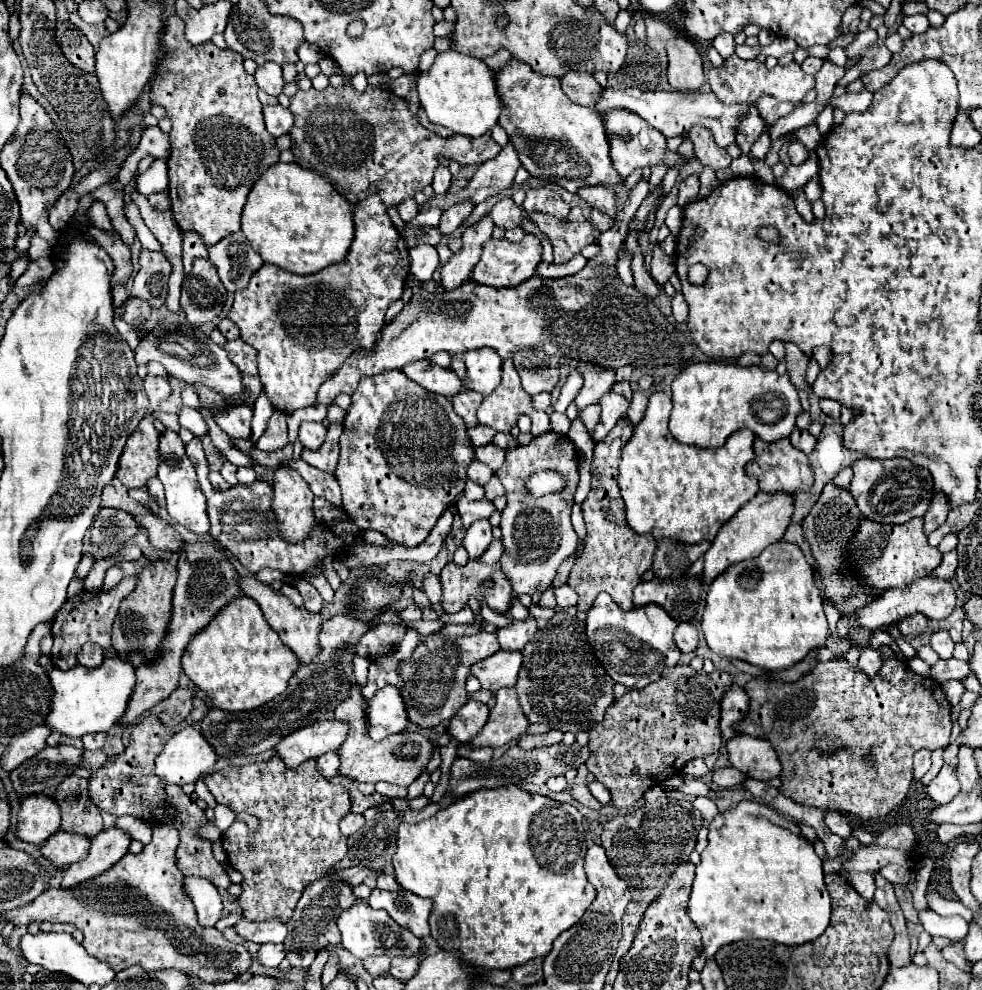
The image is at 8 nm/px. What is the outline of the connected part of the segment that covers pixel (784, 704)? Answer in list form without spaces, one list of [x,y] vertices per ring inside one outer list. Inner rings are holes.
[[[881,646],[879,652],[883,652],[883,672],[877,672],[877,676],[867,676],[861,672],[861,668],[855,664],[851,666],[847,660],[839,658],[839,660],[827,660],[827,662],[821,662],[817,664],[817,668],[813,672],[809,672],[809,676],[803,676],[799,682],[793,682],[793,684],[777,684],[777,682],[767,682],[765,678],[753,678],[753,682],[745,684],[745,692],[749,696],[749,710],[747,714],[733,726],[735,732],[741,732],[741,734],[749,734],[749,736],[757,736],[757,738],[765,738],[773,744],[779,760],[781,760],[781,786],[779,786],[779,792],[787,798],[791,798],[793,802],[797,804],[805,804],[805,806],[815,806],[815,808],[827,808],[827,810],[835,810],[835,812],[849,812],[853,816],[859,816],[861,820],[871,820],[871,818],[877,818],[877,816],[887,816],[895,806],[899,806],[907,792],[909,792],[909,786],[913,782],[913,754],[921,748],[927,748],[927,750],[937,750],[937,748],[945,748],[949,744],[949,736],[951,736],[951,728],[953,728],[953,722],[951,722],[951,704],[941,688],[939,682],[935,682],[933,678],[923,678],[919,674],[915,674],[907,662],[901,662],[893,656],[893,650],[891,646]],[[867,752],[873,752],[877,758],[881,758],[881,766],[873,766],[869,768],[865,762],[863,762],[863,754]]]

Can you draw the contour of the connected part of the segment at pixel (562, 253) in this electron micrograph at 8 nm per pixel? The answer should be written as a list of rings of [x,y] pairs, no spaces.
[[[573,206],[568,220],[563,222],[539,212],[529,216],[537,222],[537,226],[545,233],[553,246],[561,246],[561,248],[553,248],[553,256],[557,258],[557,264],[571,260],[575,254],[581,252],[581,248],[594,242],[592,224],[585,218],[579,206]]]

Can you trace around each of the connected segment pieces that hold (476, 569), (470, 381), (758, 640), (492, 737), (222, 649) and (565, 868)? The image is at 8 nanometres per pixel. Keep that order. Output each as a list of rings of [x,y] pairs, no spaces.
[[[493,540],[489,546],[489,552],[485,552],[485,556],[481,556],[481,560],[469,560],[467,566],[463,566],[463,568],[449,562],[439,574],[439,580],[443,586],[443,596],[445,596],[443,610],[447,614],[455,614],[467,604],[469,596],[475,596],[477,600],[485,600],[489,604],[489,608],[505,612],[509,608],[513,590],[511,590],[511,584],[501,570],[501,562],[499,562],[501,556],[503,556],[503,544],[501,544],[501,540]]]
[[[477,348],[463,356],[467,368],[463,390],[473,390],[483,396],[491,394],[501,382],[501,358],[497,352],[493,352],[493,348]]]
[[[781,540],[765,548],[757,558],[737,562],[729,566],[725,572],[721,572],[709,584],[705,610],[701,618],[701,630],[707,646],[715,654],[723,658],[737,658],[763,670],[785,670],[801,662],[813,648],[823,646],[829,636],[823,600],[813,584],[813,570],[807,564],[799,546]]]
[[[501,688],[497,690],[497,704],[489,714],[487,724],[469,744],[471,748],[505,746],[507,742],[523,736],[527,726],[529,722],[525,720],[525,714],[517,704],[515,688]]]
[[[241,596],[225,604],[221,612],[189,642],[181,658],[182,669],[189,680],[207,694],[215,708],[243,712],[267,704],[285,692],[289,678],[297,670],[297,656],[269,628],[259,604]]]
[[[501,786],[501,788],[481,788],[477,792],[471,792],[467,796],[463,796],[461,800],[449,804],[447,808],[439,810],[433,818],[421,820],[417,824],[407,824],[401,822],[399,824],[399,836],[397,836],[397,850],[393,854],[393,868],[395,868],[395,878],[397,882],[417,894],[417,896],[425,896],[429,900],[433,900],[433,910],[429,916],[429,926],[431,926],[431,936],[437,940],[439,948],[443,950],[457,950],[461,954],[461,960],[465,964],[471,964],[475,968],[485,968],[485,970],[505,970],[505,968],[515,968],[521,966],[533,958],[539,956],[547,956],[553,948],[555,938],[569,930],[573,924],[577,924],[581,920],[581,916],[585,914],[585,910],[591,906],[591,902],[597,896],[597,890],[589,884],[585,870],[583,870],[583,858],[587,852],[587,844],[585,844],[585,836],[587,836],[587,828],[585,828],[585,820],[583,814],[573,806],[573,804],[561,804],[555,802],[547,796],[539,796],[539,794],[529,794],[517,786]]]

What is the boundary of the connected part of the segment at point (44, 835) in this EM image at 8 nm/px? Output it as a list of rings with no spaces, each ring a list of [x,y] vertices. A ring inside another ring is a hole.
[[[29,796],[21,800],[21,810],[17,814],[17,840],[43,844],[51,834],[61,826],[61,814],[53,804],[53,798],[47,796]]]

